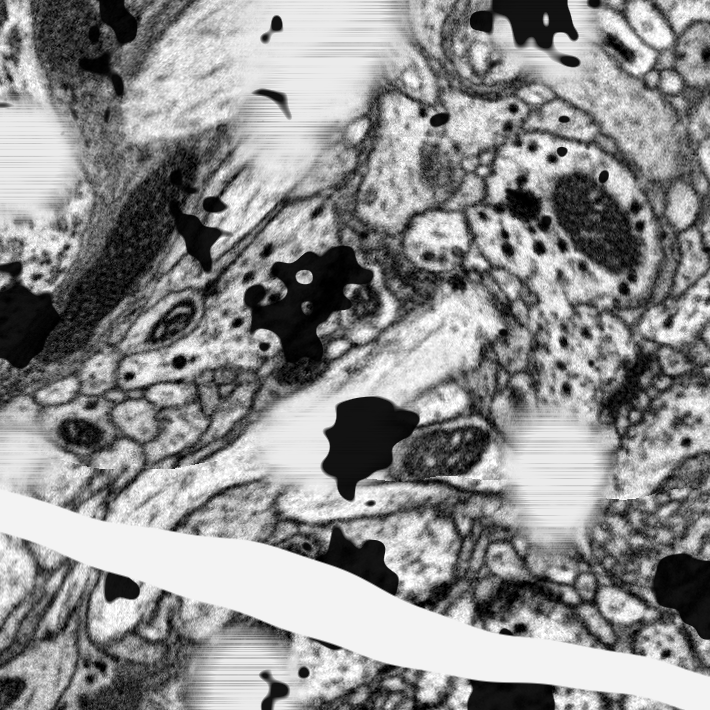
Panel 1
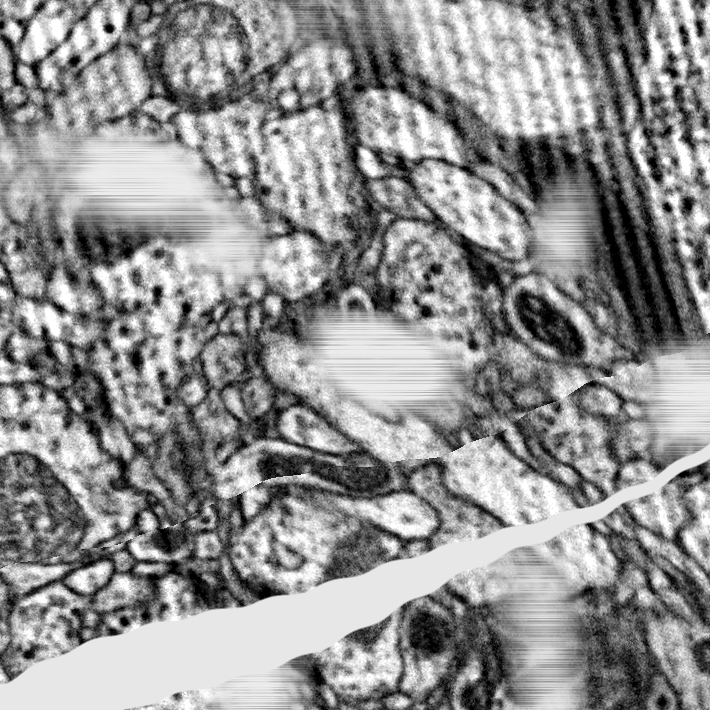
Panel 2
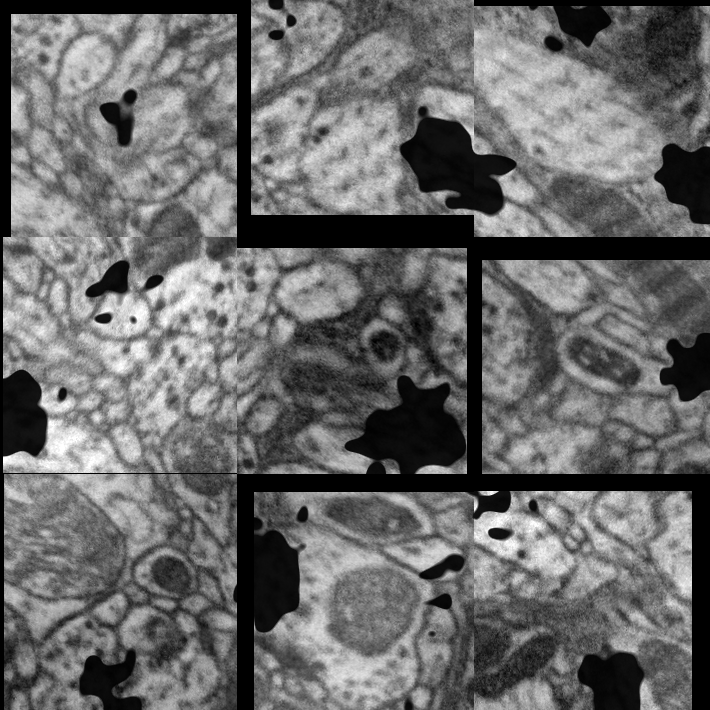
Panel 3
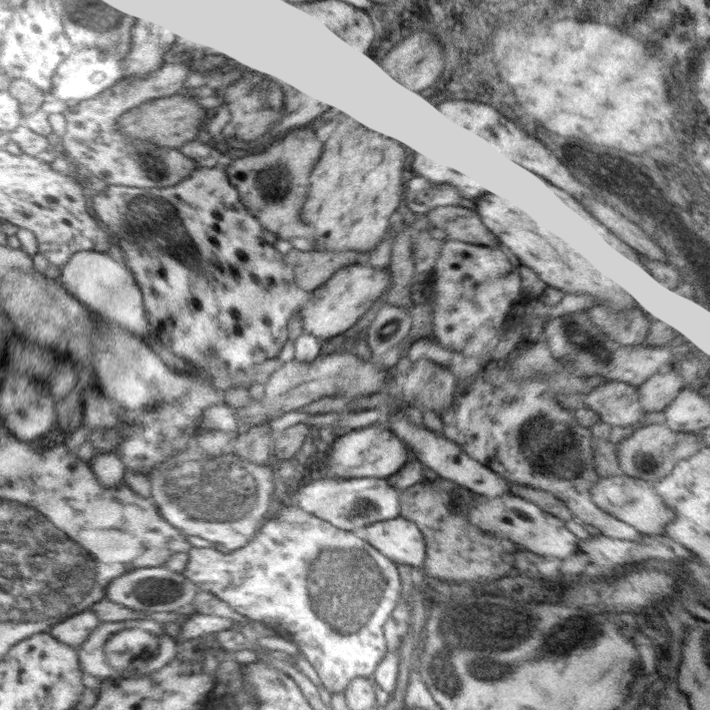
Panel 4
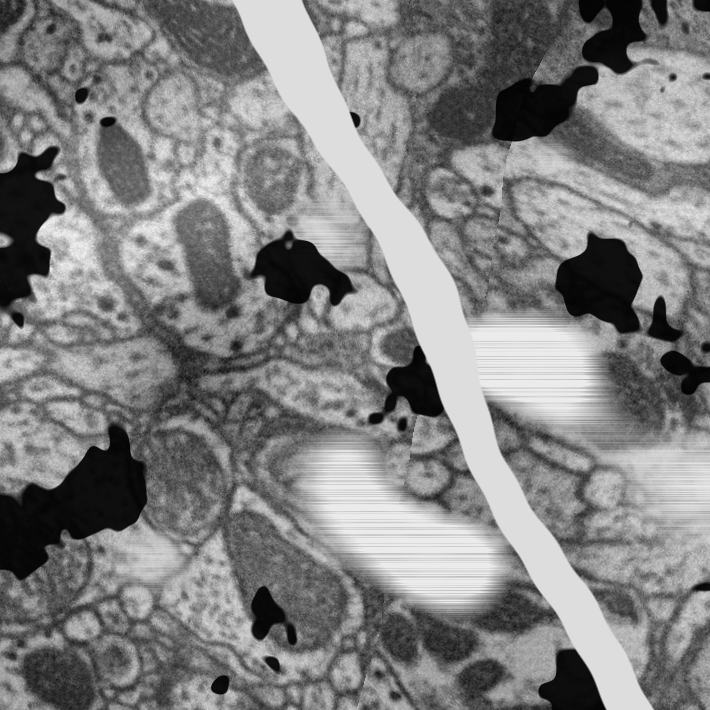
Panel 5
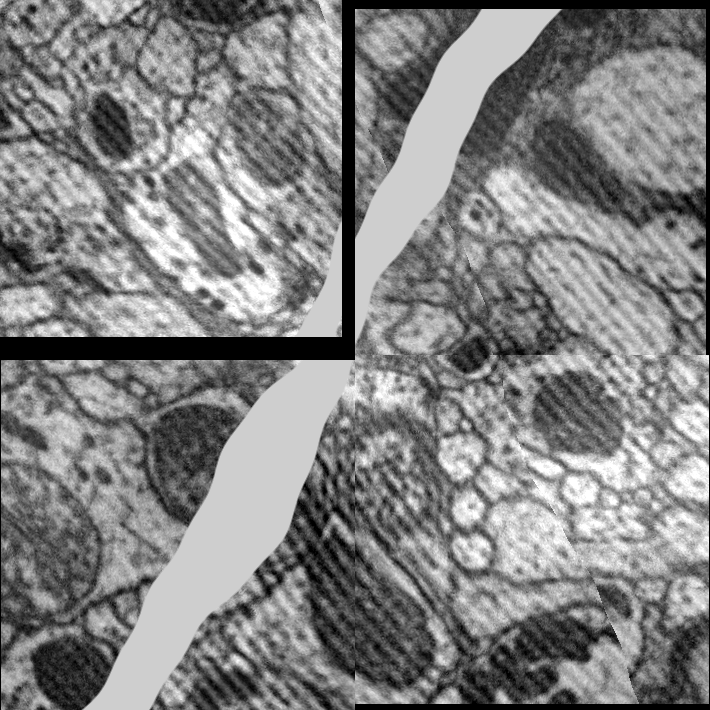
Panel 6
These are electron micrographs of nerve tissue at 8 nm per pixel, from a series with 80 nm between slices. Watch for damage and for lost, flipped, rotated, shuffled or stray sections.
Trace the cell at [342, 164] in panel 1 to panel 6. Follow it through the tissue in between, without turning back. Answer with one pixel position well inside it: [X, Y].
[510, 261]

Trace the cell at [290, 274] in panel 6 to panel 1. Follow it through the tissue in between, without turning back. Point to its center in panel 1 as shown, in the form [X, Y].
[565, 217]

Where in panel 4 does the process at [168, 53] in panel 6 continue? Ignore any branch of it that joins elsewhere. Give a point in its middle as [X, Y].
[168, 123]

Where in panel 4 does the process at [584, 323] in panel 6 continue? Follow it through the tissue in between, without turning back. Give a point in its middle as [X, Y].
[546, 242]

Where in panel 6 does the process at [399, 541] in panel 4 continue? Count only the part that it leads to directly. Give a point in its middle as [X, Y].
[475, 552]

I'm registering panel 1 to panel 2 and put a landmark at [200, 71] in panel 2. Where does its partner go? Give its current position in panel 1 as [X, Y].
[486, 58]

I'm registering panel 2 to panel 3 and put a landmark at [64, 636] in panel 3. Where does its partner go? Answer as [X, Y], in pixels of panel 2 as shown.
[40, 603]

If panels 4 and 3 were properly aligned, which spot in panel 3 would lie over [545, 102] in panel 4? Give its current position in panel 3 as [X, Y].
[543, 132]

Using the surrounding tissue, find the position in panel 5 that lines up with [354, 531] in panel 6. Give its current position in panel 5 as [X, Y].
[263, 503]

